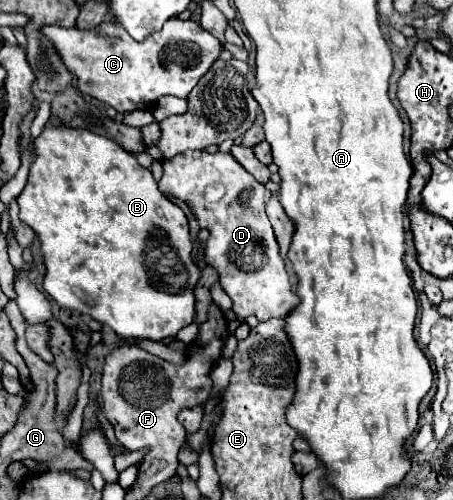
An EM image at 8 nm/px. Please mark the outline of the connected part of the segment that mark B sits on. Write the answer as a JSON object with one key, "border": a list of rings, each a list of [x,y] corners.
{"border":[[[52,126],[34,140],[34,164],[28,184],[18,196],[20,218],[34,228],[42,242],[46,264],[44,290],[62,306],[90,314],[96,322],[124,338],[160,342],[194,322],[194,288],[200,268],[192,262],[192,238],[188,216],[160,190],[152,172],[136,162],[116,142],[88,130]]]}

